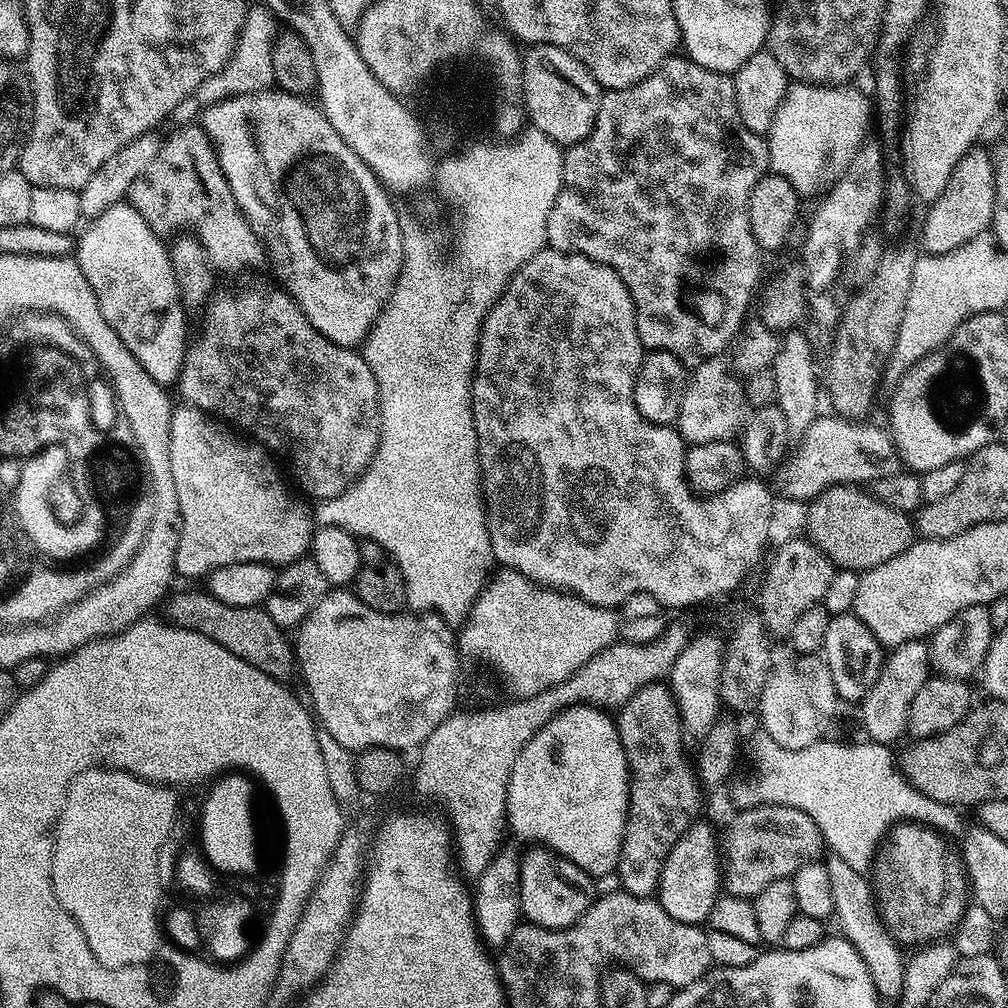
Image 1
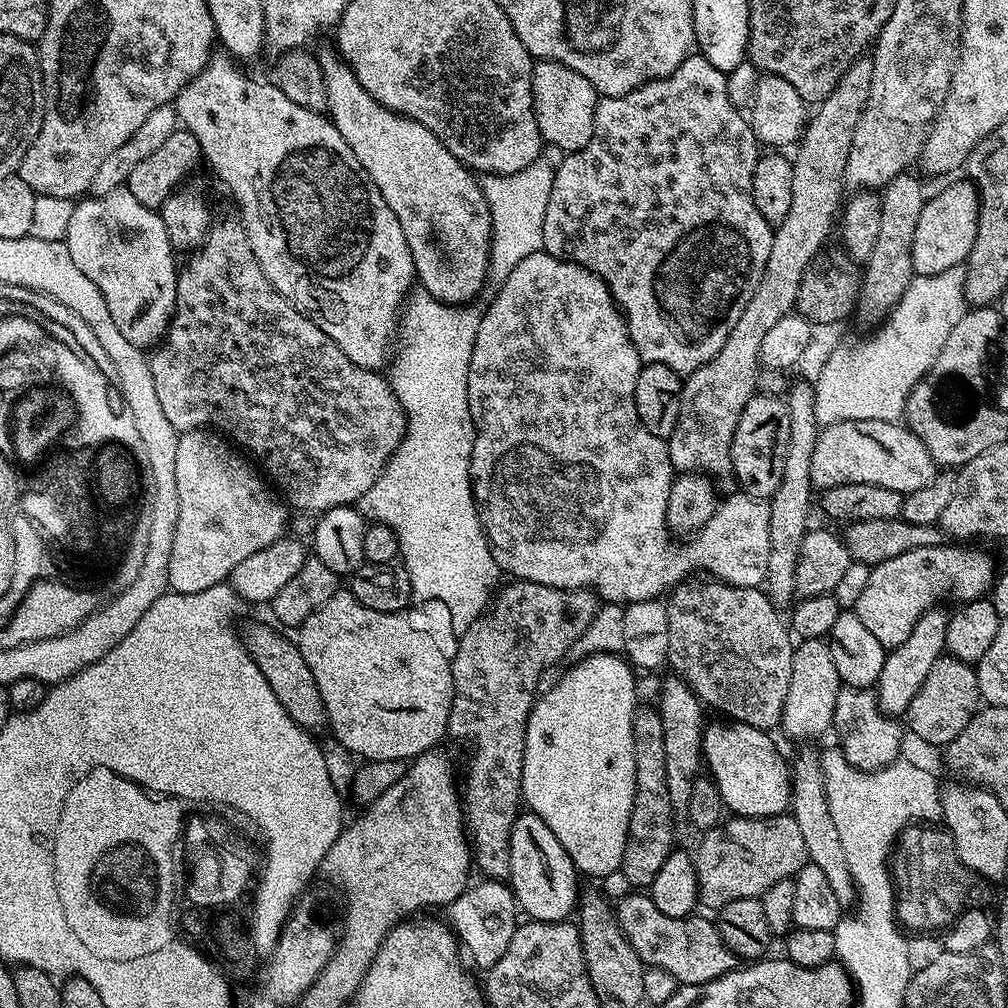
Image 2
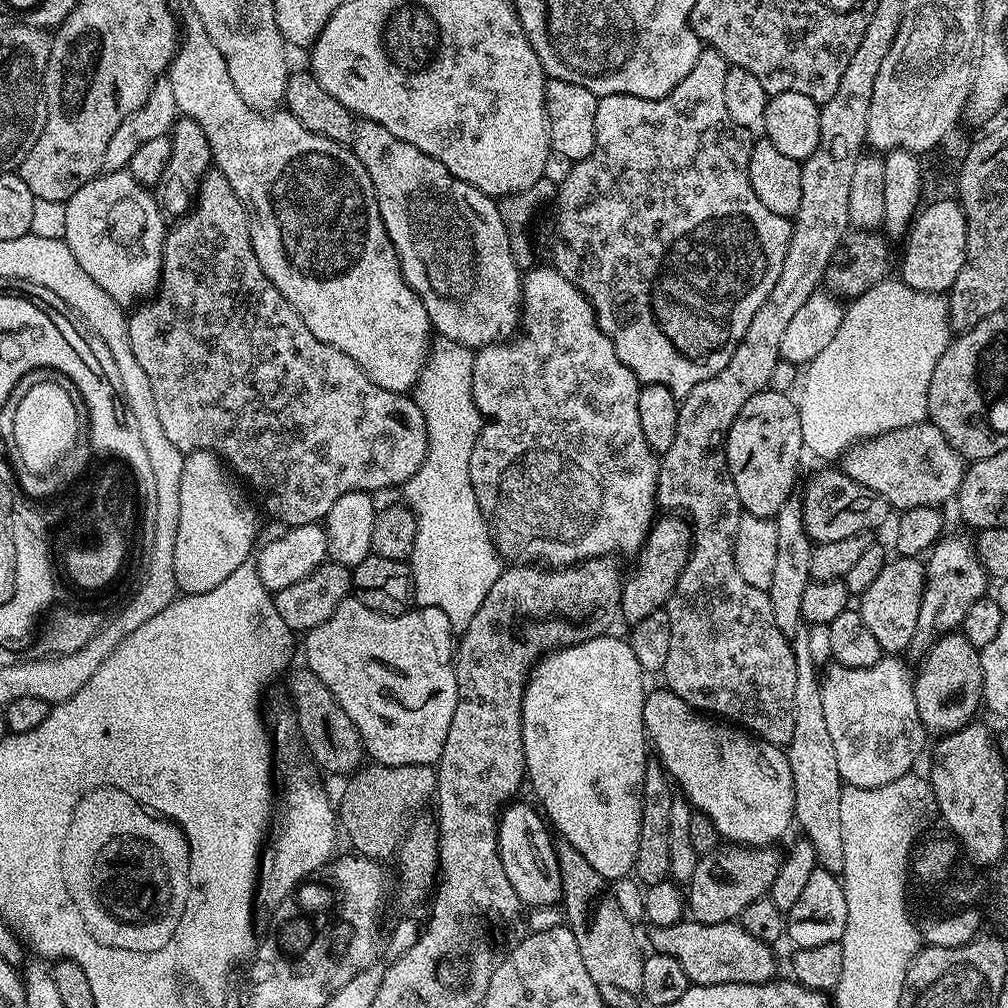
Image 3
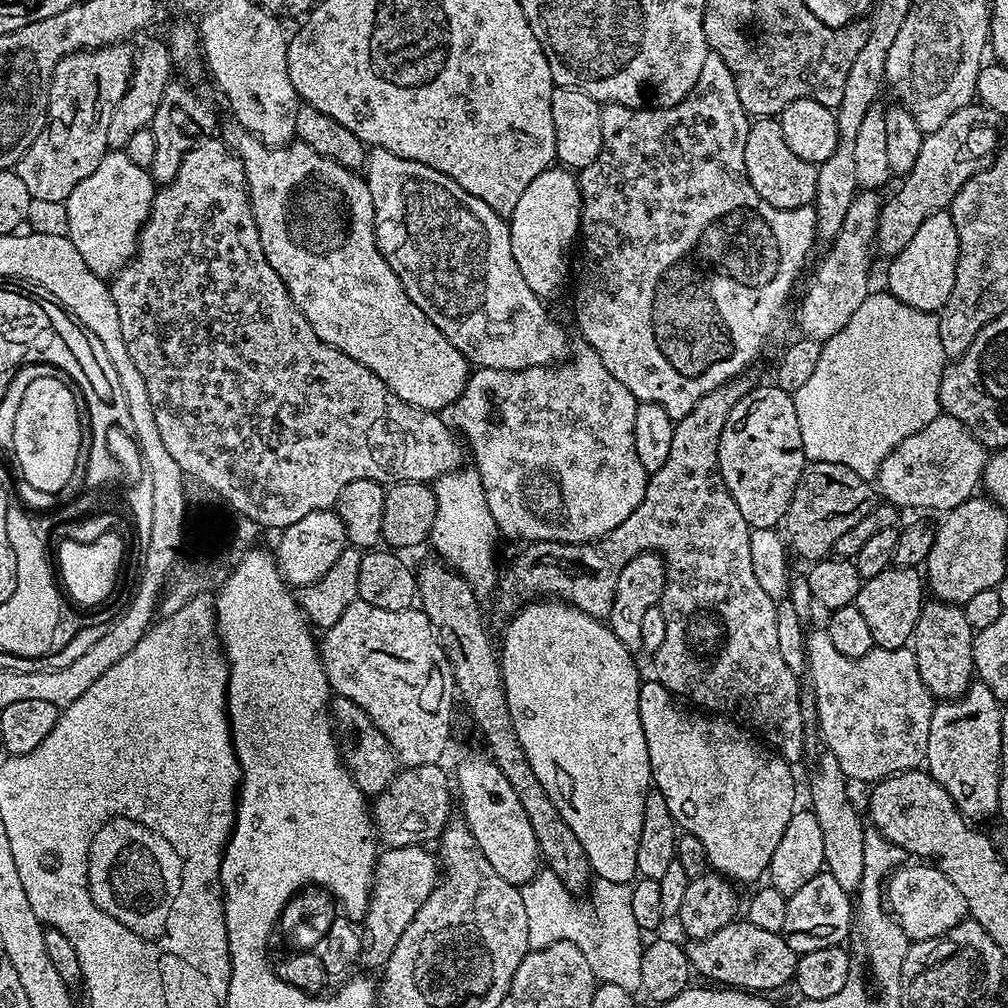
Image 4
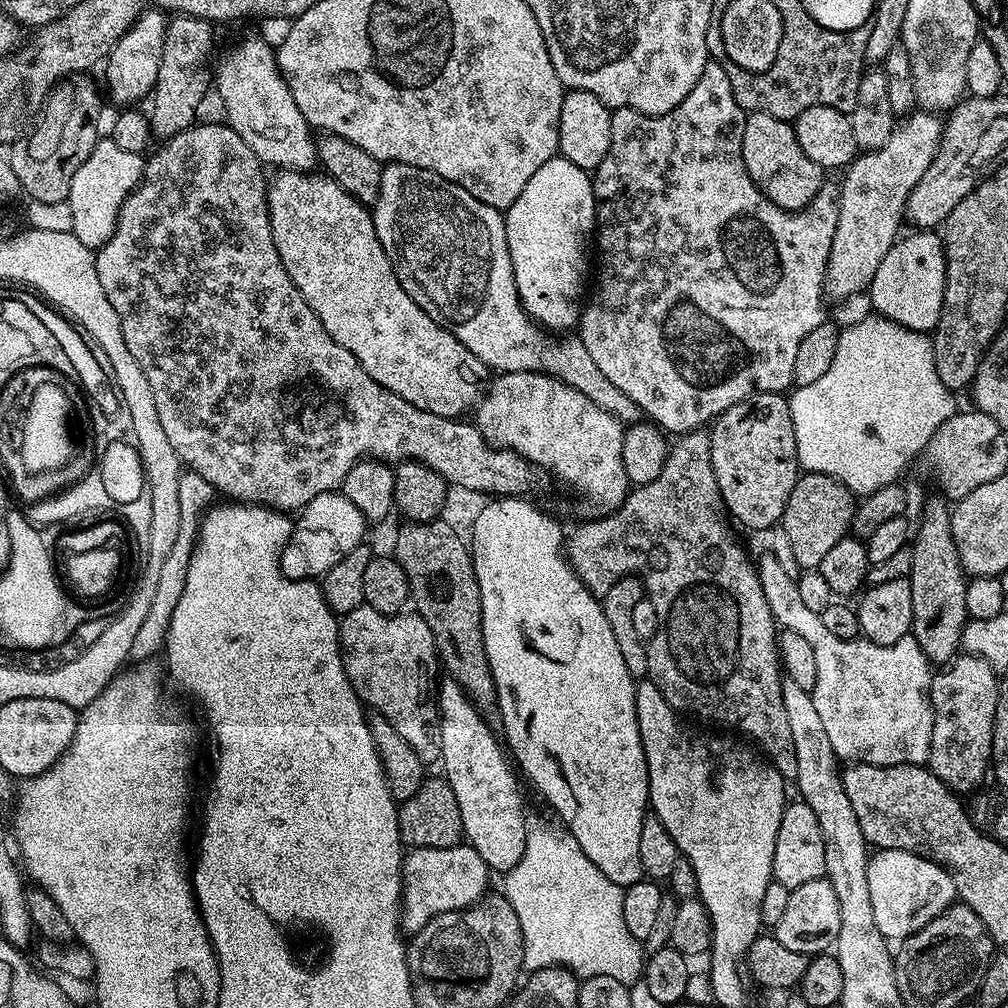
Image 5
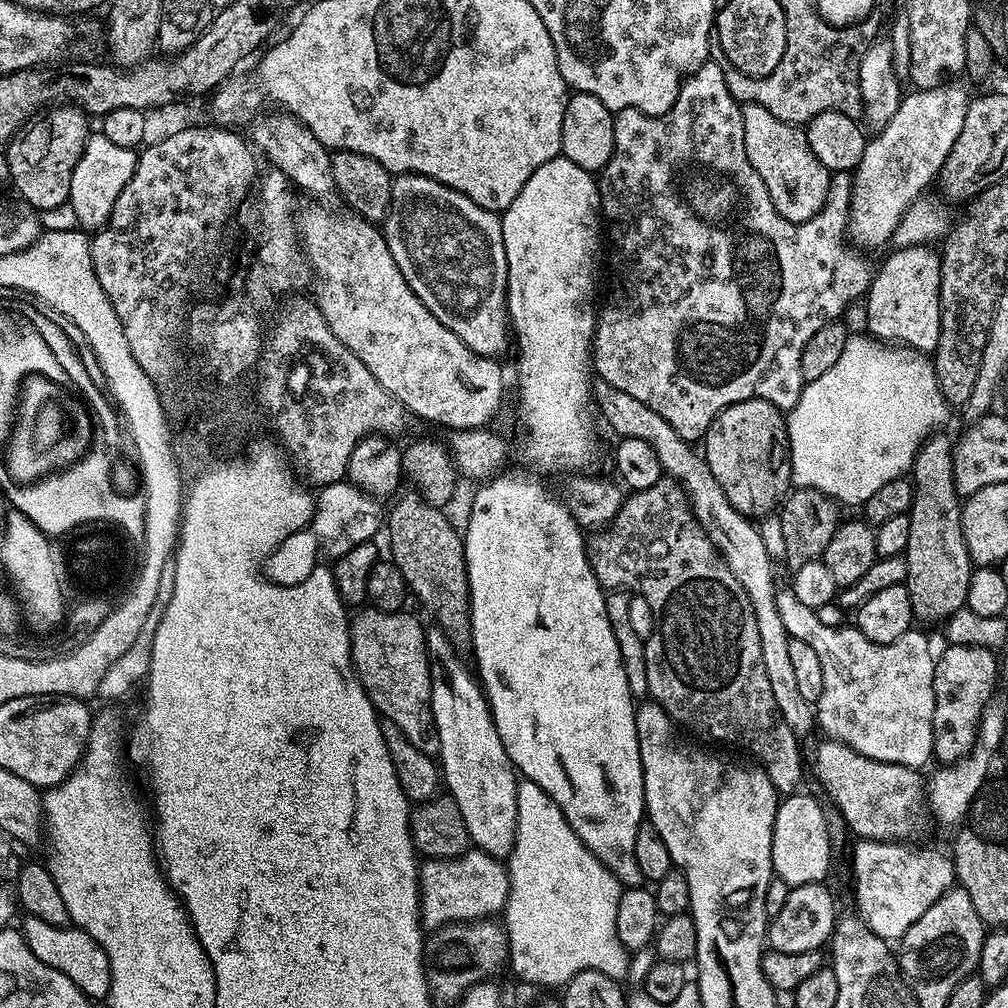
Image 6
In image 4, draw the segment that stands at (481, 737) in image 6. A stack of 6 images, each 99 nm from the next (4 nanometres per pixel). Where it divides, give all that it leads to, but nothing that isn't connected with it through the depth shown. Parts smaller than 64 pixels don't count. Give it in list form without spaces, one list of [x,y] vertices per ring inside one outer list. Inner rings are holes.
[[[468,752],[456,764],[454,788],[458,793],[458,808],[464,811],[462,818],[470,826],[476,845],[486,854],[486,862],[494,866],[498,878],[523,886],[542,868],[538,838],[530,826],[530,818],[526,818],[526,810],[522,810],[522,802],[518,802],[510,782],[506,782],[506,774],[480,752]]]

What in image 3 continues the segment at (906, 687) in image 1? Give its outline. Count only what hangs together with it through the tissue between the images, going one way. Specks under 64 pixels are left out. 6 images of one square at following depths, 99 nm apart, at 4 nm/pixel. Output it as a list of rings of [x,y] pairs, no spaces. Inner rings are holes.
[[[951,534],[941,536],[926,556],[922,606],[918,610],[918,626],[914,626],[911,651],[923,654],[939,636],[959,629],[966,618],[966,610],[970,610],[974,602],[985,599],[987,592],[984,591],[988,584],[990,588],[990,577],[976,552],[973,537]]]

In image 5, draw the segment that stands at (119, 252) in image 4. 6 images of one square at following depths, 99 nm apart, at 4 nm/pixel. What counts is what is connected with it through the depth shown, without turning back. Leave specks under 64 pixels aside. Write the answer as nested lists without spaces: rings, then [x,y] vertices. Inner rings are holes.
[[[110,138],[97,139],[90,158],[78,166],[78,174],[74,174],[74,182],[70,182],[67,199],[74,216],[71,232],[76,235],[78,242],[82,242],[82,246],[98,250],[114,234],[118,214],[126,198],[144,177],[145,163],[145,157],[141,153],[122,150],[118,142]]]

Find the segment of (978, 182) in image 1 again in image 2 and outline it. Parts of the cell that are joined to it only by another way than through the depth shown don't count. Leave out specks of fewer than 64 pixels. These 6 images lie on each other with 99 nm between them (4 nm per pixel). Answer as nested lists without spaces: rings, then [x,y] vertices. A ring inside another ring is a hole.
[[[967,178],[948,184],[937,196],[929,195],[922,206],[922,215],[914,229],[914,270],[917,276],[933,276],[951,268],[959,268],[967,261],[978,234],[980,193]]]

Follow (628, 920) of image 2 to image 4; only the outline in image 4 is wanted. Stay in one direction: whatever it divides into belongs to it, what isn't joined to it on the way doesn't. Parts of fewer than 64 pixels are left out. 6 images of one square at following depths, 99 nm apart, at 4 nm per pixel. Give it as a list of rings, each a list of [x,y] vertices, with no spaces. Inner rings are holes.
[[[733,922],[722,926],[722,930],[710,934],[710,938],[705,940],[688,940],[686,951],[693,973],[697,977],[705,976],[708,979],[705,981],[716,986],[738,988],[753,994],[772,994],[775,988],[780,988],[783,984],[791,985],[796,975],[798,953],[790,950],[790,946],[785,942],[783,935],[779,932],[762,930],[759,926],[747,922]]]

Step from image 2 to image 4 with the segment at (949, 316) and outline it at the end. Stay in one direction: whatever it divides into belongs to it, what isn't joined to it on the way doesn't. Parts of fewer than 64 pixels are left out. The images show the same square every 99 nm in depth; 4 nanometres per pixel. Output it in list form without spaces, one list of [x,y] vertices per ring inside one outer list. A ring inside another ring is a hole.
[[[886,290],[873,291],[866,298],[866,302],[862,302],[862,306],[858,306],[858,310],[854,310],[854,318],[850,318],[850,322],[846,322],[846,326],[842,326],[842,330],[838,330],[838,334],[823,341],[818,366],[815,367],[814,374],[806,381],[806,386],[802,386],[802,390],[798,390],[794,394],[798,425],[801,426],[802,446],[809,461],[821,460],[822,462],[841,464],[854,470],[854,474],[858,474],[864,480],[871,481],[875,477],[876,471],[880,469],[882,458],[886,458],[886,454],[890,454],[890,450],[894,450],[894,446],[898,446],[898,442],[902,442],[902,438],[910,438],[910,434],[918,434],[918,430],[922,430],[922,426],[930,426],[930,422],[934,422],[934,418],[941,415],[938,386],[940,385],[940,376],[944,373],[946,357],[942,350],[942,338],[938,338],[939,321],[939,315],[935,312],[914,310],[914,306],[906,306],[906,302],[898,302],[898,298],[894,298]]]

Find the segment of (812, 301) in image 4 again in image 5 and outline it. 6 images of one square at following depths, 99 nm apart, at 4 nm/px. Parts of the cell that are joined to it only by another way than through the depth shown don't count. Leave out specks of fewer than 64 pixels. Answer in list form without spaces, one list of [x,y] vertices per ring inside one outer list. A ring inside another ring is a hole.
[[[916,110],[903,117],[897,123],[886,146],[875,148],[873,152],[864,152],[848,165],[843,173],[844,181],[839,181],[840,209],[838,210],[838,230],[834,230],[834,242],[830,248],[828,273],[824,275],[824,290],[829,301],[848,300],[865,291],[871,284],[882,258],[894,247],[901,235],[900,223],[905,223],[904,208],[910,198],[910,190],[918,186],[918,180],[934,162],[936,151],[940,149],[940,140],[944,136],[944,124],[935,112]]]

